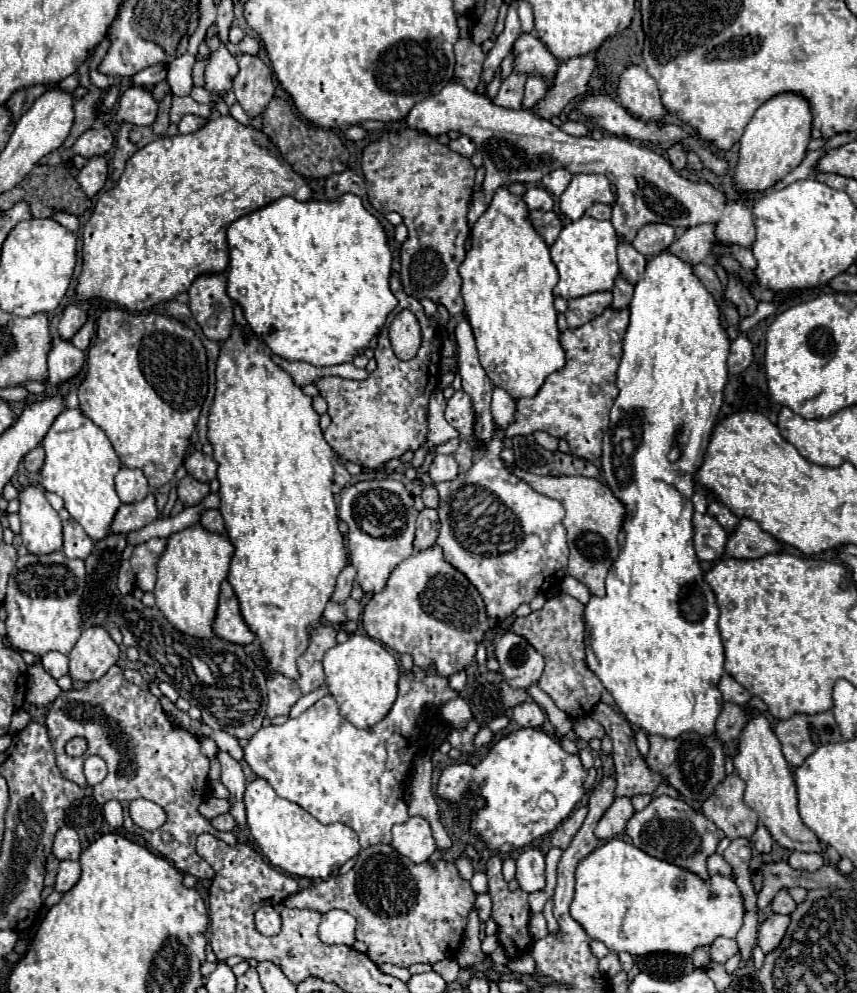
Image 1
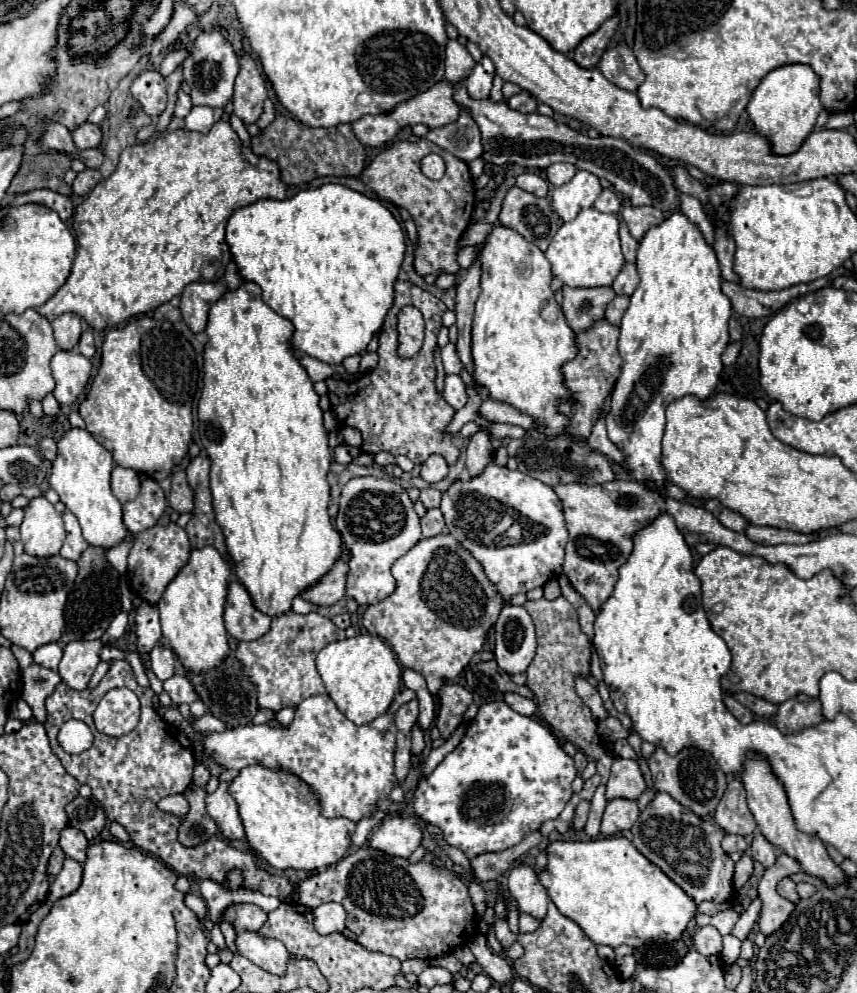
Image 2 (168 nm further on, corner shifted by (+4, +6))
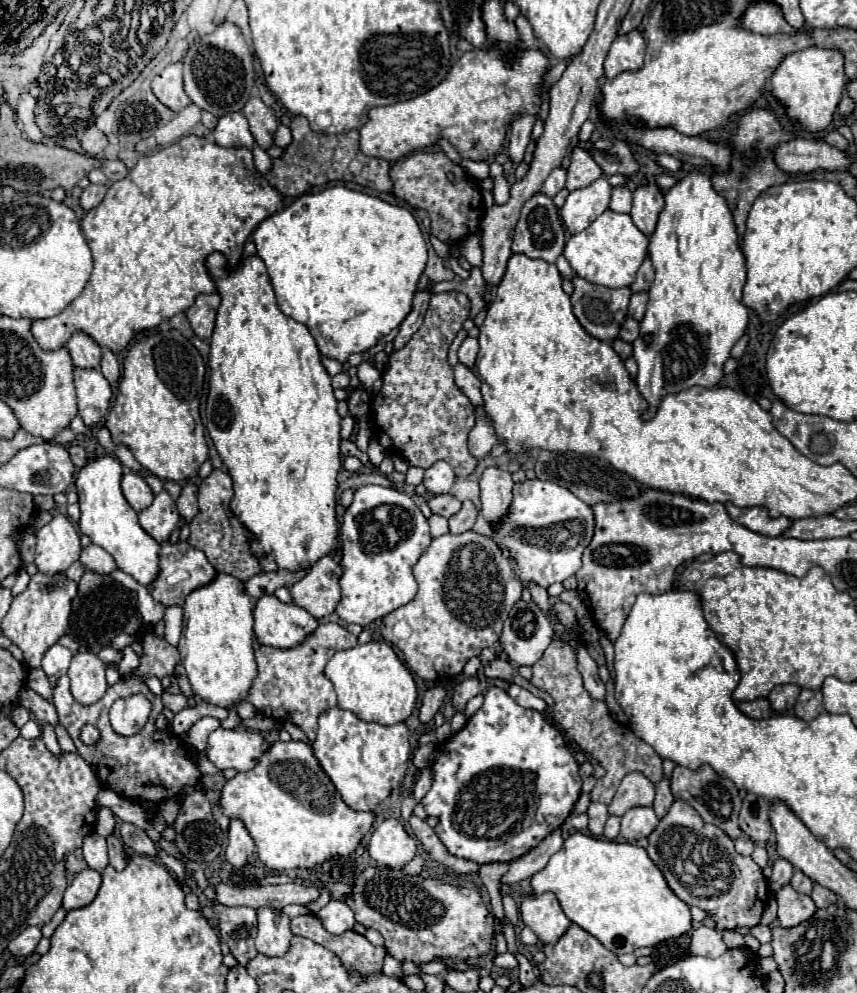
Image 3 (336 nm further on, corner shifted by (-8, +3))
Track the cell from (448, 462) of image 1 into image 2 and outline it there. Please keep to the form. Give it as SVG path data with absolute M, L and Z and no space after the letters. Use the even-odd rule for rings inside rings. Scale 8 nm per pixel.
M430 455L430 457L422 463L420 477L422 477L426 483L434 485L434 483L442 481L446 475L448 475L448 465L446 465L446 461L444 461L442 455Z

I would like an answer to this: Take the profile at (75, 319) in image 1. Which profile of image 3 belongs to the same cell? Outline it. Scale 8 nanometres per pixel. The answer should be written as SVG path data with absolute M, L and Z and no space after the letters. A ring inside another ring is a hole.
M82 330L74 332L66 346L70 350L74 366L80 366L80 368L98 368L102 352L100 352L100 346L94 342L94 338L90 338L86 332L82 332Z

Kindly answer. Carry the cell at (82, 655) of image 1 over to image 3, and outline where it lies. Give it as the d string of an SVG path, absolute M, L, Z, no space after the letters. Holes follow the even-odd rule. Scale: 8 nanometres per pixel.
M78 652L72 658L68 678L72 682L72 696L80 704L94 704L104 696L108 688L104 670L106 666L96 652Z

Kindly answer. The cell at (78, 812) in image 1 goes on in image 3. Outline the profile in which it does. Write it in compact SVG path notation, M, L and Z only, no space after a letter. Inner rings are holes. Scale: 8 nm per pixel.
M110 834L110 836L106 838L106 842L108 842L108 856L110 856L110 864L112 864L116 870L122 870L122 868L126 866L126 852L124 852L122 842L120 842L114 834Z

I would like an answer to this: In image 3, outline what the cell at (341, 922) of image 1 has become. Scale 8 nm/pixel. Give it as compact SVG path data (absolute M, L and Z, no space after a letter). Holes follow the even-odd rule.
M330 900L316 916L322 920L324 928L330 934L344 934L344 932L352 930L356 924L354 912L350 910L350 906L346 906L340 900Z

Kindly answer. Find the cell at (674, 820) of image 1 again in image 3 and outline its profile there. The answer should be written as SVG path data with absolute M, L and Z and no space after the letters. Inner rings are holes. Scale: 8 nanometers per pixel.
M676 800L668 814L648 836L648 856L664 874L668 886L680 900L700 906L716 920L718 930L736 926L756 926L766 906L766 878L752 858L744 858L734 850L734 840L718 826L702 822L698 812L686 802Z

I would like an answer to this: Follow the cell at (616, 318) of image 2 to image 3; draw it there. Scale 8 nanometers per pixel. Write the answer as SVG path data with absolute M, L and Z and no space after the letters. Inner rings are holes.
M626 316L624 324L620 328L620 338L626 342L634 342L634 338L638 338L638 328L640 328L640 322L634 320L632 316Z

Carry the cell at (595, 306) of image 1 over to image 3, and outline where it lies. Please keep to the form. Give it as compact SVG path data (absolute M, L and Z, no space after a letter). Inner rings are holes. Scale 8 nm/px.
M574 276L572 280L574 284L574 292L572 292L572 306L574 306L574 314L578 318L578 322L582 324L582 328L604 342L610 342L618 336L618 330L628 314L628 300L632 290L630 288L606 288L606 286L594 286L590 282L586 282L584 278Z

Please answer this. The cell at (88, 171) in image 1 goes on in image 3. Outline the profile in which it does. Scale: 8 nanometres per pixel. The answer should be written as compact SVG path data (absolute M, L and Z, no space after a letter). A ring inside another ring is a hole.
M90 184L80 196L80 206L84 210L90 210L90 208L98 206L104 200L106 190L108 190L108 186L104 186L104 184Z

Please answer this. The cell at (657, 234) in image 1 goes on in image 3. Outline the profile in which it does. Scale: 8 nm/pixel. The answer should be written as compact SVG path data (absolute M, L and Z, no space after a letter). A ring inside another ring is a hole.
M640 186L634 190L634 204L630 218L644 236L652 236L658 216L664 210L664 196L656 186Z

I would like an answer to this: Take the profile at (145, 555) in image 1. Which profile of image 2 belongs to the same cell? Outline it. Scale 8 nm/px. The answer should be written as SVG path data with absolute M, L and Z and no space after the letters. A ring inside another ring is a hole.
M170 523L166 527L154 525L142 533L136 533L134 545L128 555L128 577L130 577L132 589L138 593L138 597L156 605L158 599L162 597L164 589L168 587L170 579L174 579L174 575L178 575L178 571L188 563L190 551L192 551L192 547L188 543L188 535L176 523Z

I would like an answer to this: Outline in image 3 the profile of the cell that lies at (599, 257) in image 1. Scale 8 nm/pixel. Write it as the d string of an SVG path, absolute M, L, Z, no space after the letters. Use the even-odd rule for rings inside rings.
M612 210L600 214L586 230L572 234L564 248L564 256L570 262L576 276L606 288L630 286L636 278L636 272L646 252L648 252L648 238L634 226L632 218L628 214L618 214Z

